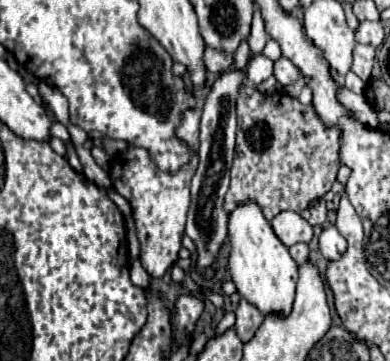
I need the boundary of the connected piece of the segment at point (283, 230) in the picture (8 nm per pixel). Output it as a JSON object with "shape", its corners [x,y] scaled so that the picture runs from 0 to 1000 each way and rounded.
{"shape":[[[726,584],[700,612],[695,629],[731,684],[756,673],[792,673],[803,662],[803,629],[756,584]]]}

